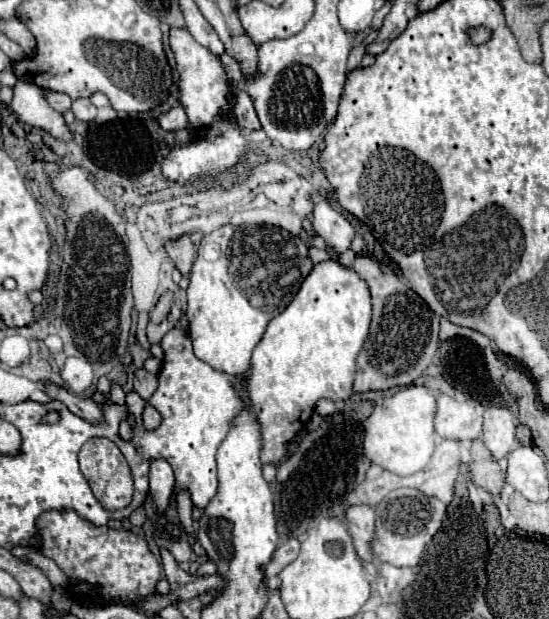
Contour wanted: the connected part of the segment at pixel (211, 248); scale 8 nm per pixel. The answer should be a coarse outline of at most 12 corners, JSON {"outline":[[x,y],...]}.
{"outline":[[275,225],[199,245],[185,317],[195,355],[249,369],[311,269]]}

